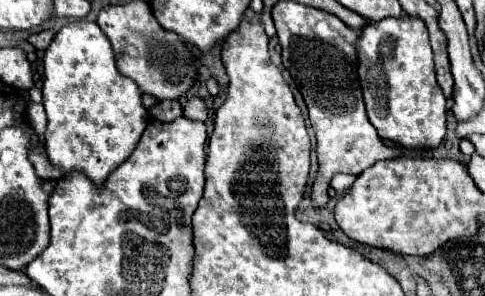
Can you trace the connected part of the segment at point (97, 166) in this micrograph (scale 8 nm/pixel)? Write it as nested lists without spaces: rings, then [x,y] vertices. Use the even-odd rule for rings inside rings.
[[[86,19],[64,25],[50,43],[44,55],[42,95],[48,115],[44,147],[50,163],[62,167],[64,175],[80,169],[98,185],[130,157],[148,123],[138,85],[118,73],[108,37]]]

